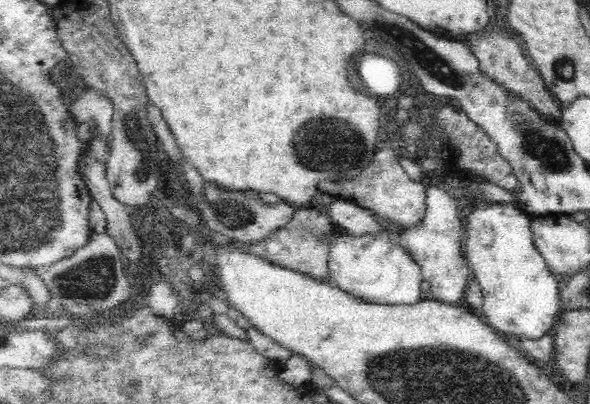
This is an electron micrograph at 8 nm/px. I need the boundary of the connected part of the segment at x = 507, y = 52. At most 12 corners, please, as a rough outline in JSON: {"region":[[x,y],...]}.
{"region":[[496,25],[464,35],[480,70],[560,124],[563,110]]}

